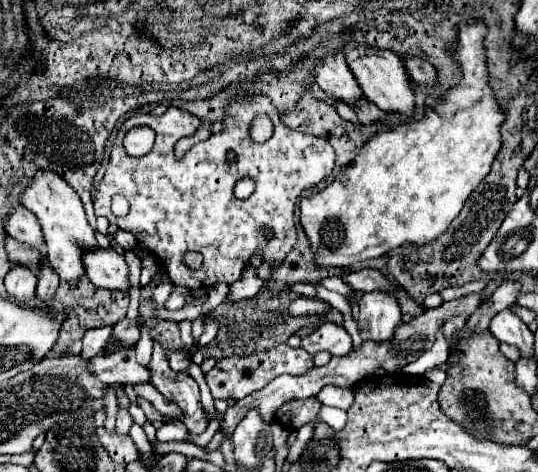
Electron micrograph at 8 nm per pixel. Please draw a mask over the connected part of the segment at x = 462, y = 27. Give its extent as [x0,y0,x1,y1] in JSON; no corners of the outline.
[300,21,506,267]

